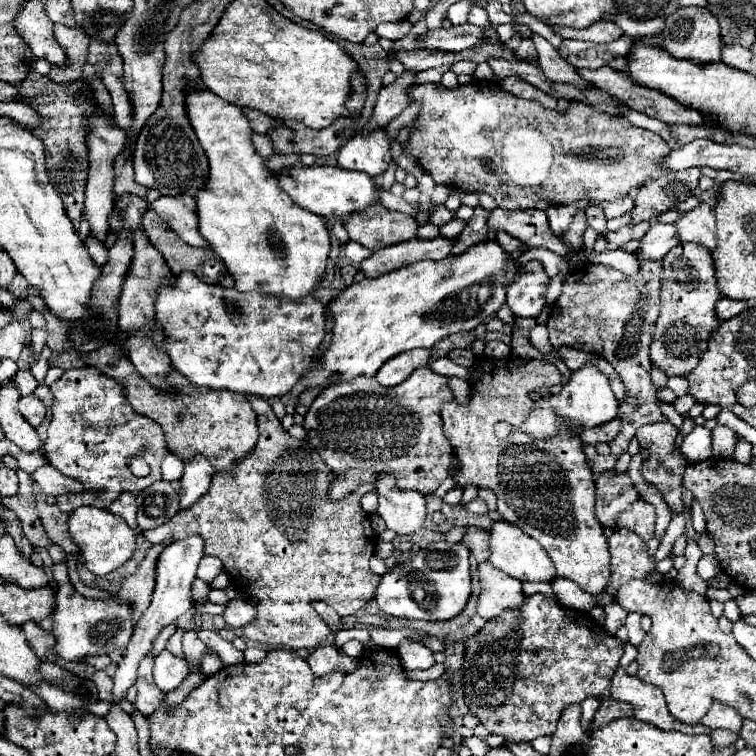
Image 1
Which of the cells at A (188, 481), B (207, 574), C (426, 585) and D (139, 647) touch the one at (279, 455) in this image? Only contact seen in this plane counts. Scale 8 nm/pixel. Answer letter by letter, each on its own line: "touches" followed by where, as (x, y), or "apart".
A: touches (200, 495)
B: touches (216, 558)
C: touches (376, 587)
D: touches (189, 536)

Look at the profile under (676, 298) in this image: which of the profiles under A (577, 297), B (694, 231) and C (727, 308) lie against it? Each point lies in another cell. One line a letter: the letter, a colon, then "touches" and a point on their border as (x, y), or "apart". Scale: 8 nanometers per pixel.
A: touches (658, 312)
B: touches (697, 243)
C: touches (715, 312)

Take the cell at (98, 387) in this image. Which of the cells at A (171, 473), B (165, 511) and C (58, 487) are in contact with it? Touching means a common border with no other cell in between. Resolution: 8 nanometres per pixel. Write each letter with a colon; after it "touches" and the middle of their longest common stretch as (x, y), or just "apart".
A: touches (160, 466)
B: touches (143, 489)
C: touches (69, 477)

